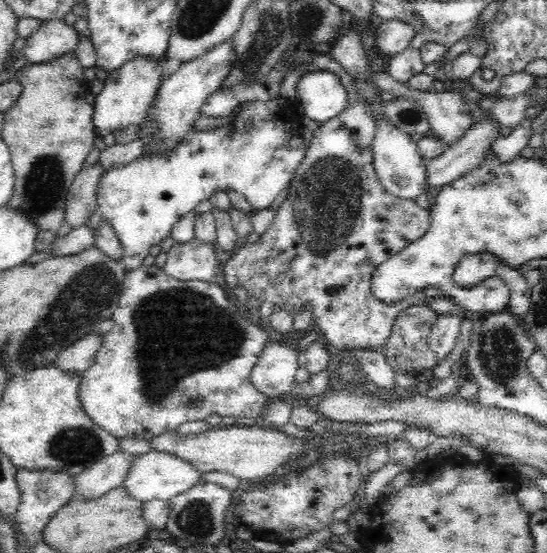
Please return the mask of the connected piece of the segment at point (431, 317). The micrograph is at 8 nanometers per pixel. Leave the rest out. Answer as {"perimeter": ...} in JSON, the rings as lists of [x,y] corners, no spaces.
{"perimeter":[[[421,301],[412,307],[403,307],[392,325],[390,336],[388,336],[381,352],[392,370],[406,370],[416,377],[417,369],[432,369],[438,364],[434,352],[428,344],[430,328],[436,318],[438,318],[438,313]]]}

